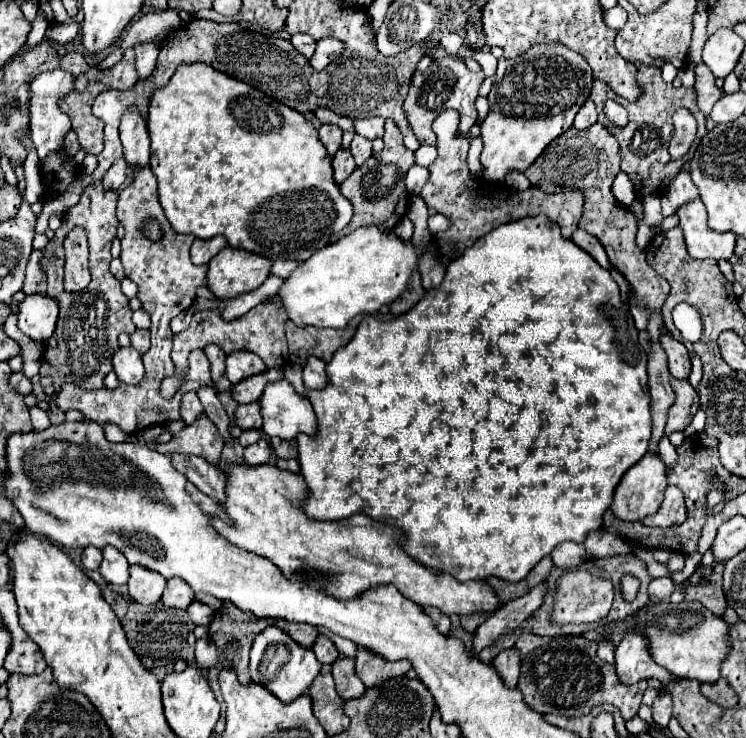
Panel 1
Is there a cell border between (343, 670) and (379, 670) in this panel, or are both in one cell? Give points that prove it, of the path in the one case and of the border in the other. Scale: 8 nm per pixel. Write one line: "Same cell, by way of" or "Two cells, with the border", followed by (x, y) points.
Two cells, with the border (353, 659), (356, 676), (360, 678), (360, 680), (366, 685), (367, 689)

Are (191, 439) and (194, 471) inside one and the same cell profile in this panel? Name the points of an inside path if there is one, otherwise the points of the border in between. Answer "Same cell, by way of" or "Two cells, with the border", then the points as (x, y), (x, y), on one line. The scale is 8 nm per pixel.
Two cells, with the border (170, 455), (172, 455), (173, 453), (182, 453), (187, 455), (201, 456), (202, 458), (204, 458), (206, 462), (212, 464), (212, 466), (218, 467)

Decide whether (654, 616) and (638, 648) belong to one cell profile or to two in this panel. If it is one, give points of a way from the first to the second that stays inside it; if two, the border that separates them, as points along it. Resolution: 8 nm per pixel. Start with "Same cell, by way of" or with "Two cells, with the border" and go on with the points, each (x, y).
Two cells, with the border (616, 645), (621, 642), (625, 631), (640, 629), (649, 638), (652, 658), (660, 666), (668, 670), (670, 674), (673, 674), (675, 679)

